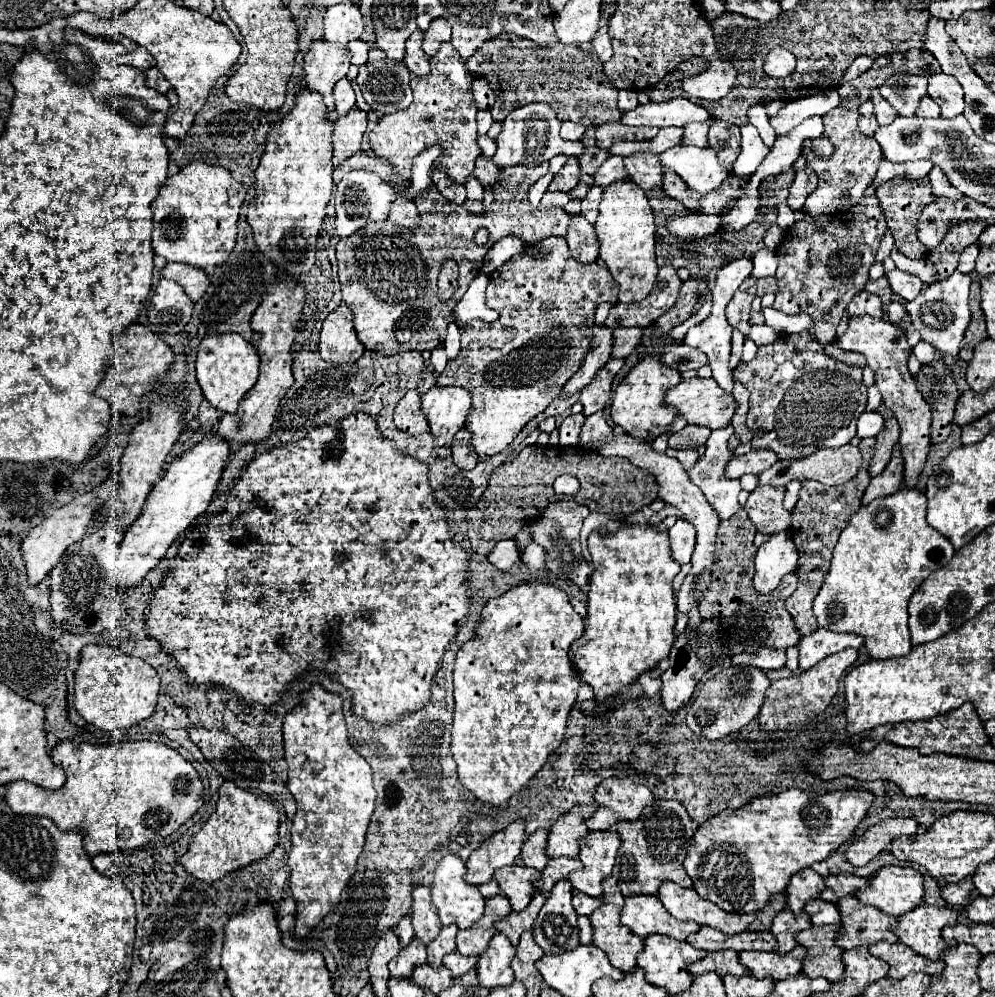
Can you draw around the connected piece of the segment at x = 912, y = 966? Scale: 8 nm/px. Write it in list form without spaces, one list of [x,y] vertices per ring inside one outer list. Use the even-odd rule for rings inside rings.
[[[879,941],[869,947],[869,953],[883,959],[889,965],[887,975],[891,979],[901,979],[913,971],[921,971],[927,975],[937,975],[943,971],[943,961],[931,961],[919,953],[913,953],[903,943]]]

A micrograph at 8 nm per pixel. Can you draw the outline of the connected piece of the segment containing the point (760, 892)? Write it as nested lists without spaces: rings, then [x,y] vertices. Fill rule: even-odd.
[[[801,789],[751,799],[743,809],[721,811],[699,825],[683,869],[693,879],[699,897],[723,911],[759,911],[773,893],[787,887],[793,873],[827,859],[831,851],[851,839],[873,799],[869,791],[833,791],[819,797]]]

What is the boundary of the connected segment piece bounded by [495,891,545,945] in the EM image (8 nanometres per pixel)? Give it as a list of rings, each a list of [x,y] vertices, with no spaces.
[[[537,891],[535,897],[531,897],[527,909],[519,911],[519,913],[511,911],[507,917],[495,921],[495,929],[501,931],[501,933],[505,933],[507,939],[509,939],[513,945],[517,945],[517,943],[519,943],[519,935],[521,935],[523,931],[527,931],[527,929],[533,927],[533,921],[535,921],[535,917],[537,917],[537,913],[541,911],[543,903],[545,903],[545,895]]]

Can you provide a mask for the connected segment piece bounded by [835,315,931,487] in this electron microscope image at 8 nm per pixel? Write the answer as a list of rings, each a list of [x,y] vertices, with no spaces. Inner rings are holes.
[[[859,315],[859,317],[849,317],[847,321],[847,331],[835,341],[841,349],[847,351],[857,351],[863,353],[867,359],[867,365],[875,371],[875,383],[881,389],[883,403],[893,411],[895,419],[899,421],[901,427],[901,451],[905,459],[905,485],[915,487],[917,479],[923,471],[925,457],[931,445],[929,431],[931,431],[931,409],[917,391],[917,385],[913,381],[913,375],[907,369],[907,357],[909,357],[909,343],[903,335],[903,331],[883,319]]]

